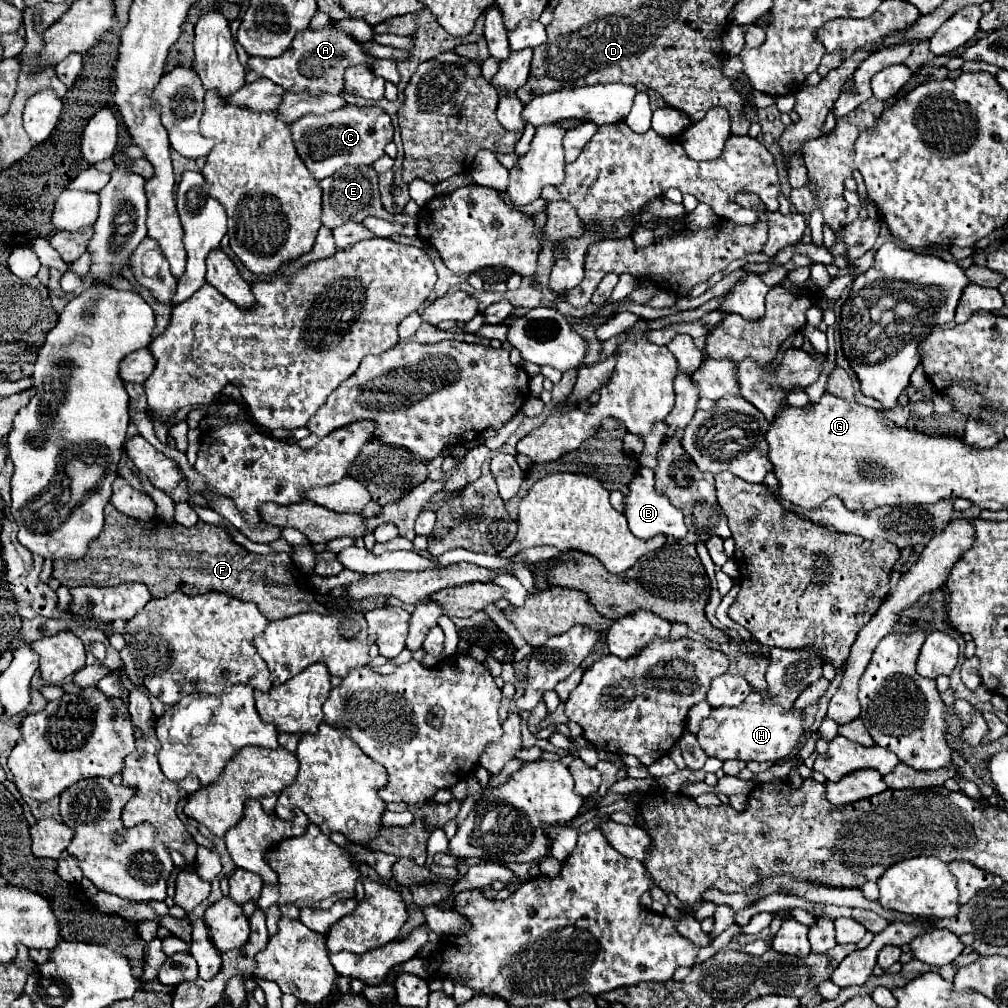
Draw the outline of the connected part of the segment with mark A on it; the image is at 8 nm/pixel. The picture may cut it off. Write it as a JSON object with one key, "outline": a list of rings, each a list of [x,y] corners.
{"outline":[[[329,24],[319,30],[305,28],[305,32],[297,32],[287,52],[283,52],[281,56],[273,60],[261,60],[259,56],[249,58],[251,70],[255,70],[261,78],[269,78],[289,92],[309,92],[313,96],[341,94],[345,68],[357,66],[357,64],[369,66],[375,76],[381,76],[387,82],[393,82],[393,84],[399,82],[399,70],[397,70],[395,60],[379,60],[379,58],[365,54],[363,46],[351,36],[347,36],[341,28],[335,28],[335,24]]]}

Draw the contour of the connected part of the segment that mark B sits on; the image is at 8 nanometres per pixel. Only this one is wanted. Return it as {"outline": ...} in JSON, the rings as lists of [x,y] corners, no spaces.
{"outline":[[[641,468],[637,472],[637,476],[629,482],[629,492],[623,498],[623,506],[625,506],[623,514],[627,518],[629,530],[641,540],[647,540],[655,534],[665,534],[665,536],[673,536],[673,538],[683,538],[687,534],[687,526],[683,522],[683,512],[677,510],[675,506],[671,506],[671,502],[655,490],[653,470],[649,470],[649,468]]]}

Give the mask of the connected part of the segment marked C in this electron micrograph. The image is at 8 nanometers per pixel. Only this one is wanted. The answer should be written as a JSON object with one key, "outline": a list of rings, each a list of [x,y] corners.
{"outline":[[[345,106],[327,114],[305,114],[301,120],[291,124],[293,144],[297,154],[301,154],[303,164],[309,168],[313,178],[323,180],[337,172],[339,168],[353,164],[373,164],[381,158],[385,146],[393,140],[393,124],[387,112],[377,106]]]}

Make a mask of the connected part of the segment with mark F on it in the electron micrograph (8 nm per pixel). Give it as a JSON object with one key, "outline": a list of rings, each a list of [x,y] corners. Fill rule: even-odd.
{"outline":[[[107,504],[105,506],[105,526],[101,530],[101,536],[97,536],[97,540],[93,540],[93,544],[89,544],[89,552],[85,552],[85,556],[81,560],[55,560],[53,562],[53,576],[61,582],[61,586],[67,586],[67,588],[73,588],[73,586],[81,586],[81,584],[93,584],[93,586],[117,586],[117,584],[125,584],[125,582],[141,582],[149,588],[151,596],[153,598],[163,598],[163,596],[169,596],[171,592],[177,592],[177,588],[189,596],[195,596],[195,594],[205,594],[205,592],[221,592],[221,594],[229,594],[237,600],[243,600],[243,602],[255,602],[259,606],[259,610],[267,616],[267,620],[281,620],[285,616],[291,616],[291,614],[301,614],[301,612],[307,612],[309,610],[309,604],[313,602],[315,604],[315,598],[311,592],[307,592],[307,586],[305,584],[299,584],[295,580],[289,582],[289,568],[295,568],[295,564],[291,562],[291,558],[285,554],[285,552],[269,552],[269,554],[255,554],[255,552],[247,552],[243,548],[239,548],[235,542],[231,542],[229,534],[217,526],[217,524],[207,524],[207,522],[197,522],[195,526],[191,528],[185,528],[181,524],[165,524],[163,520],[147,520],[147,522],[141,522],[141,520],[133,520],[121,512],[117,512],[117,508],[113,508],[113,504]]]}

